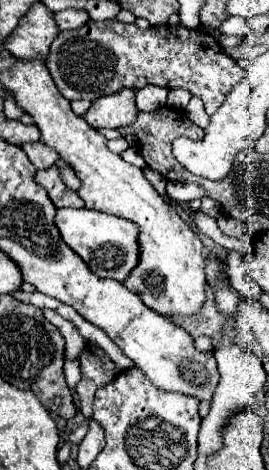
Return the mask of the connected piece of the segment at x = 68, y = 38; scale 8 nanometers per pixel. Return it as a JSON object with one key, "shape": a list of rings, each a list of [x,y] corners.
{"shape":[[[89,20],[85,26],[77,30],[63,30],[51,44],[51,54],[47,60],[47,68],[59,88],[59,92],[67,100],[95,100],[105,94],[113,94],[121,88],[143,88],[145,84],[159,84],[165,88],[187,88],[193,96],[203,98],[207,114],[215,114],[215,110],[223,104],[229,88],[245,78],[245,70],[221,52],[221,46],[207,32],[187,30],[185,26],[153,26],[147,30],[137,28],[135,24],[121,24],[117,20],[93,22]]]}

